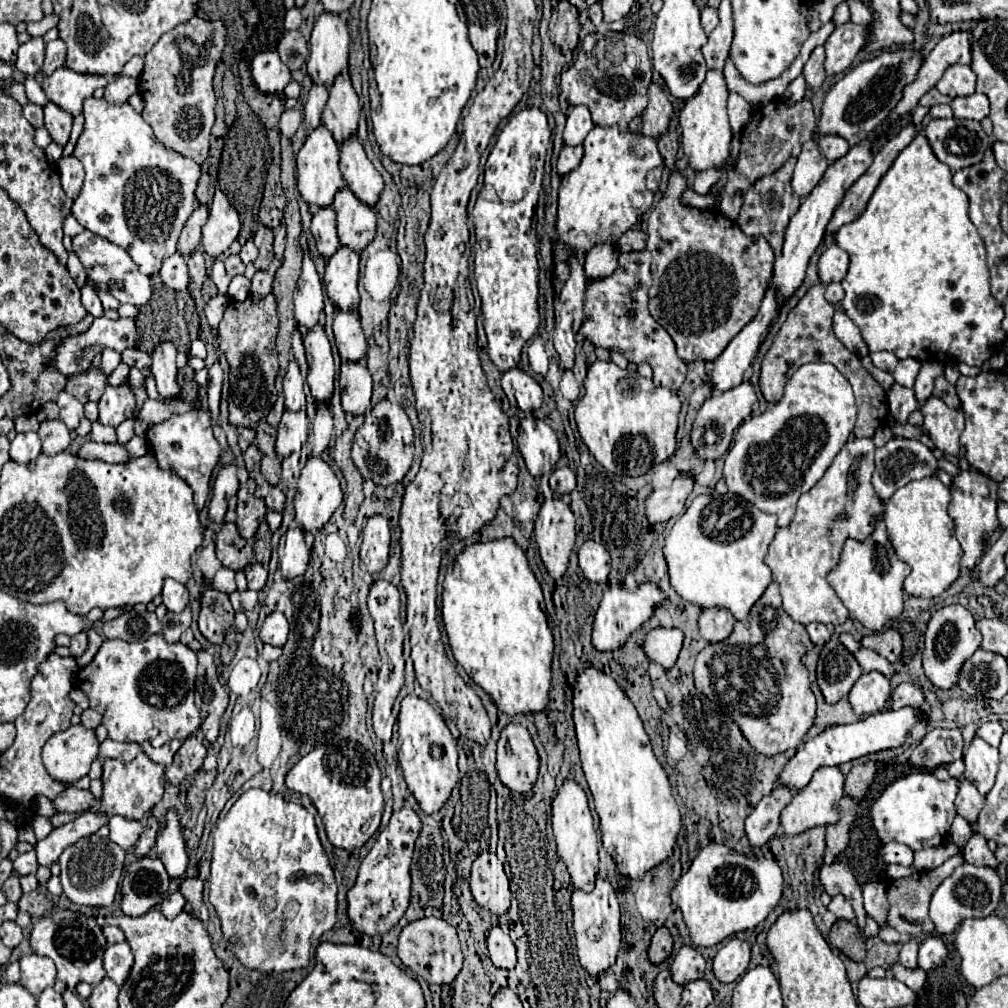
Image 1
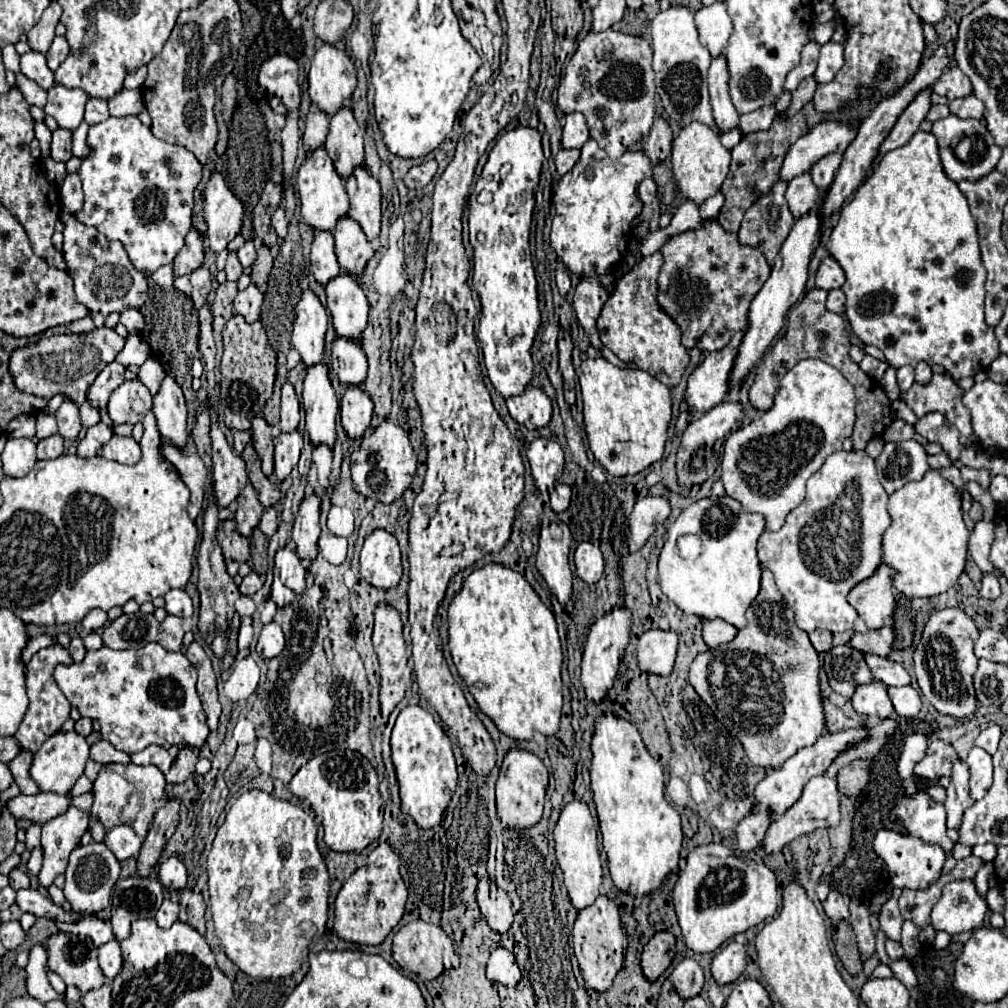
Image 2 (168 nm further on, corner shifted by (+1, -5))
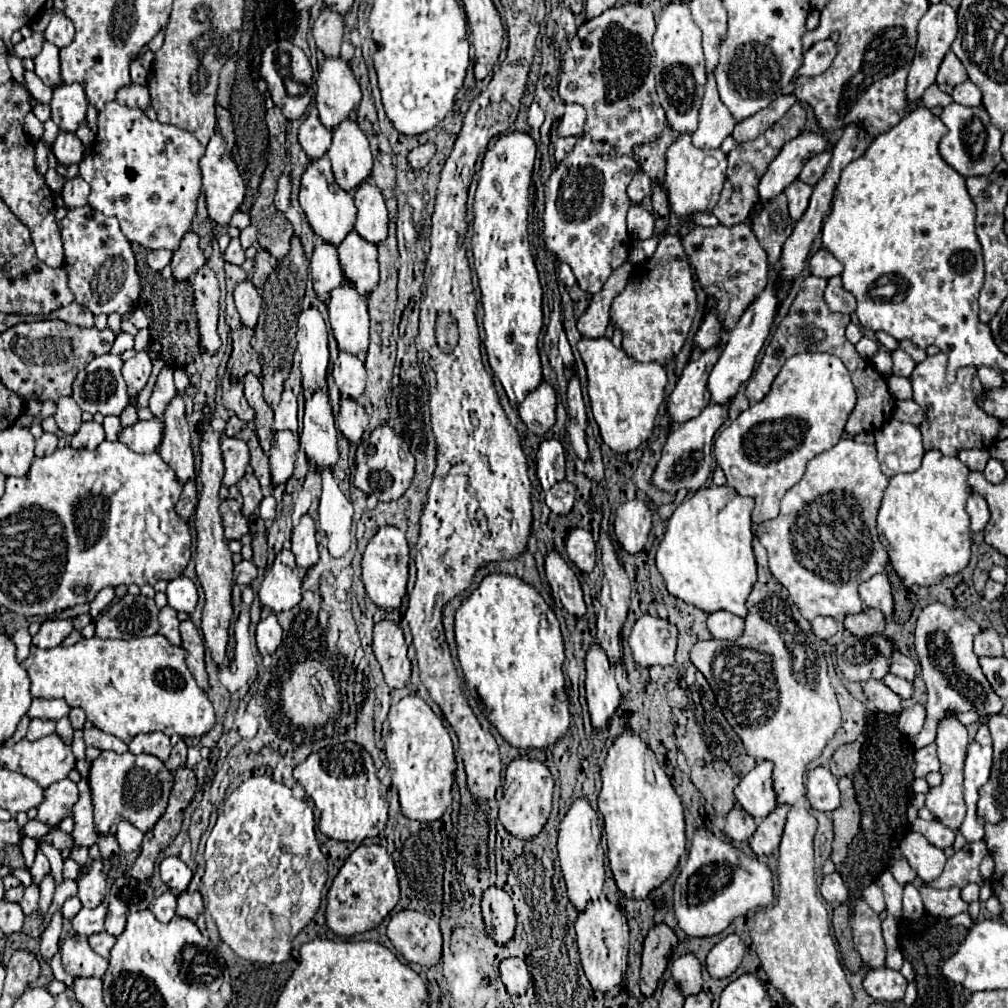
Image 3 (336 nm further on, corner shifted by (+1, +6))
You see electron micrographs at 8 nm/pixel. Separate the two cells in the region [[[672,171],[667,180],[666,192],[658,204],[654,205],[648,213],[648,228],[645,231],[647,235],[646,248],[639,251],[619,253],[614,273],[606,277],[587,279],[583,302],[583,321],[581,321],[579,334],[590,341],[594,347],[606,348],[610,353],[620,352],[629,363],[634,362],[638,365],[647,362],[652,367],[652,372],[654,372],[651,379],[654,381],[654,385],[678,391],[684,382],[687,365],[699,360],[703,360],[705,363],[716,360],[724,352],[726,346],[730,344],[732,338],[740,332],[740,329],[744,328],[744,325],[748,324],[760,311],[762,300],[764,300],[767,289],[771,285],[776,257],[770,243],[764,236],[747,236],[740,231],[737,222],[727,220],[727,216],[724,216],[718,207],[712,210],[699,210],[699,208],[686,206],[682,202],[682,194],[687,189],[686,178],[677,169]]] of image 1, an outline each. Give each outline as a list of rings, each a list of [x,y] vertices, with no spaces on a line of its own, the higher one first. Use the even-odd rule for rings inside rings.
[[[672,170],[667,189],[658,204],[648,213],[646,250],[652,255],[652,287],[649,289],[649,315],[668,332],[676,346],[677,356],[686,365],[703,360],[716,360],[744,325],[748,324],[765,298],[774,270],[775,255],[764,236],[747,236],[737,222],[727,220],[719,208],[699,210],[686,206],[682,194],[687,189],[686,178]]]
[[[639,250],[619,253],[617,256],[617,267],[610,276],[587,279],[585,284],[585,297],[583,302],[583,321],[579,334],[590,341],[594,347],[606,348],[610,353],[620,352],[628,362],[642,364],[647,362],[652,367],[654,385],[666,387],[669,390],[678,391],[682,387],[687,365],[677,356],[676,346],[672,337],[660,324],[649,315],[649,289],[652,287],[651,275],[652,255],[648,250]]]

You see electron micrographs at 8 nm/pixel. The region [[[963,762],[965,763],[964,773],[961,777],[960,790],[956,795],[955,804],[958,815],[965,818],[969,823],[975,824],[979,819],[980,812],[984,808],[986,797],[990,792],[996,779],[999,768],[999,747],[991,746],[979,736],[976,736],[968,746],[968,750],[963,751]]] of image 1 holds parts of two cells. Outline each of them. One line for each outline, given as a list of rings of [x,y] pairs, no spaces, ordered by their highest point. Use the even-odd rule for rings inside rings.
[[[976,736],[970,742],[968,750],[963,751],[963,762],[965,763],[965,769],[964,773],[962,773],[962,777],[968,780],[971,784],[974,784],[980,794],[988,794],[994,785],[996,773],[998,773],[1000,762],[999,747],[991,746],[988,742],[985,742],[985,740]]]
[[[961,777],[960,790],[955,799],[958,815],[974,825],[979,819],[982,808],[984,808],[985,800],[985,795],[980,794],[974,784]]]

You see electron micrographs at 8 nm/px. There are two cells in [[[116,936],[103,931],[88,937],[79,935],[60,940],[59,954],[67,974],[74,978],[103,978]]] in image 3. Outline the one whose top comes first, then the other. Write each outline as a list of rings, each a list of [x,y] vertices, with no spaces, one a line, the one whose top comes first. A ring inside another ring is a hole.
[[[106,931],[88,936],[89,945],[93,951],[106,959],[109,959],[111,950],[113,949],[113,946],[115,946],[116,940],[116,936],[113,936]]]
[[[75,935],[63,938],[58,953],[65,972],[74,978],[103,978],[109,966],[108,959],[93,951],[88,937]]]

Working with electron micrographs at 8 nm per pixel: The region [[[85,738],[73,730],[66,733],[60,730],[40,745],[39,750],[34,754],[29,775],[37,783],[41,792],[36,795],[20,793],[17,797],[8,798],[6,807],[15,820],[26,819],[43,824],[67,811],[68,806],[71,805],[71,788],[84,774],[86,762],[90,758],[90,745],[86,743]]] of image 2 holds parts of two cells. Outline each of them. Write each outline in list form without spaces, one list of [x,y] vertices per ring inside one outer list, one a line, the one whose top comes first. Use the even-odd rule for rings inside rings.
[[[58,731],[47,738],[40,745],[37,753],[34,754],[29,775],[37,783],[41,792],[53,792],[57,795],[70,795],[71,788],[74,787],[77,779],[84,774],[86,762],[90,758],[90,745],[76,731],[62,733]]]
[[[40,792],[36,795],[24,795],[8,798],[6,807],[11,816],[43,824],[51,818],[65,813],[71,805],[70,795],[57,795],[53,792]]]

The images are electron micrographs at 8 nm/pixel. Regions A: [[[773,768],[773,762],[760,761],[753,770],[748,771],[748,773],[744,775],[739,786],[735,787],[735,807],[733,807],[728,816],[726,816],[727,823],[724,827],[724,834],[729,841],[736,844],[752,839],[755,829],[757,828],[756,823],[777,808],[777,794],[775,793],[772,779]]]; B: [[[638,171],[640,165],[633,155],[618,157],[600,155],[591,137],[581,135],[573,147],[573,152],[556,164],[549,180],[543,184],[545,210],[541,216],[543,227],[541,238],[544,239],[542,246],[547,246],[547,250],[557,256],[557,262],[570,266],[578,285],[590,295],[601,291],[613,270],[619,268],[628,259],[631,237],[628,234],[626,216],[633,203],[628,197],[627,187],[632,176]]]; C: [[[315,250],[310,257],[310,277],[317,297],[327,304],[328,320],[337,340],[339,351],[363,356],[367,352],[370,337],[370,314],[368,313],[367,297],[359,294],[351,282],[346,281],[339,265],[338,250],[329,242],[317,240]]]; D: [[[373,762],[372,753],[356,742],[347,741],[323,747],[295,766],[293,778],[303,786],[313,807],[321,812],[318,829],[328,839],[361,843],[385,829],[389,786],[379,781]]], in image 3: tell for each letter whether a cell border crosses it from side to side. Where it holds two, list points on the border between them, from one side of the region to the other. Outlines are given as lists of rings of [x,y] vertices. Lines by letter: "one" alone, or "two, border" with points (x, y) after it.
A: two, border (736, 803), (747, 812), (757, 821)
B: one
C: two, border (345, 281), (337, 285), (329, 293), (327, 302)
D: one

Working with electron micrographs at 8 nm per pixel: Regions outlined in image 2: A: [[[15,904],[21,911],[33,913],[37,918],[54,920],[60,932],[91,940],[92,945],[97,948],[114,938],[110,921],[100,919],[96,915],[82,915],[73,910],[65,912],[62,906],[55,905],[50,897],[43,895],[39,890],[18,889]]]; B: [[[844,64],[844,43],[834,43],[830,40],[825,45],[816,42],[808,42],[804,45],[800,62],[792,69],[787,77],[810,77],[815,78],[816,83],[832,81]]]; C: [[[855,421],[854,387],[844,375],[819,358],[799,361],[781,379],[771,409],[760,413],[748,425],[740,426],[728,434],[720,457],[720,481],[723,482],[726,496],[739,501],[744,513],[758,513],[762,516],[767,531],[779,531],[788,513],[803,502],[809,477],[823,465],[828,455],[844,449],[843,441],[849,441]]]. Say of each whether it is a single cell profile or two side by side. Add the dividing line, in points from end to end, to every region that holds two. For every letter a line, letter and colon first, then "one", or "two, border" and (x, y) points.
A: two, border (82, 915), (69, 921), (55, 917), (53, 919)
B: two, border (822, 46), (819, 50), (817, 63), (812, 75)
C: one

